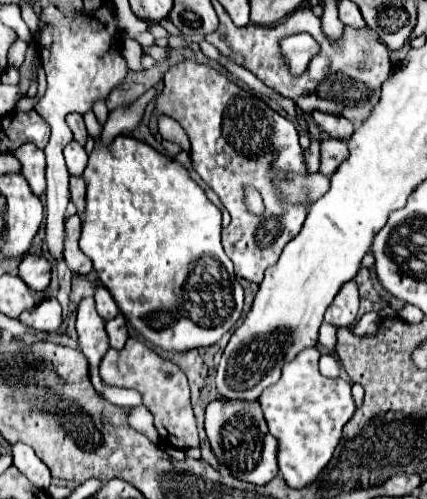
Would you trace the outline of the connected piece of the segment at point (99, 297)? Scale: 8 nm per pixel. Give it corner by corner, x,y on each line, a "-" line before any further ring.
97,287
95,301
97,301
97,311
99,311
99,315
105,321
109,321
109,319
113,319
113,317
119,315
119,307
117,307
115,299
111,297
111,293
105,287

